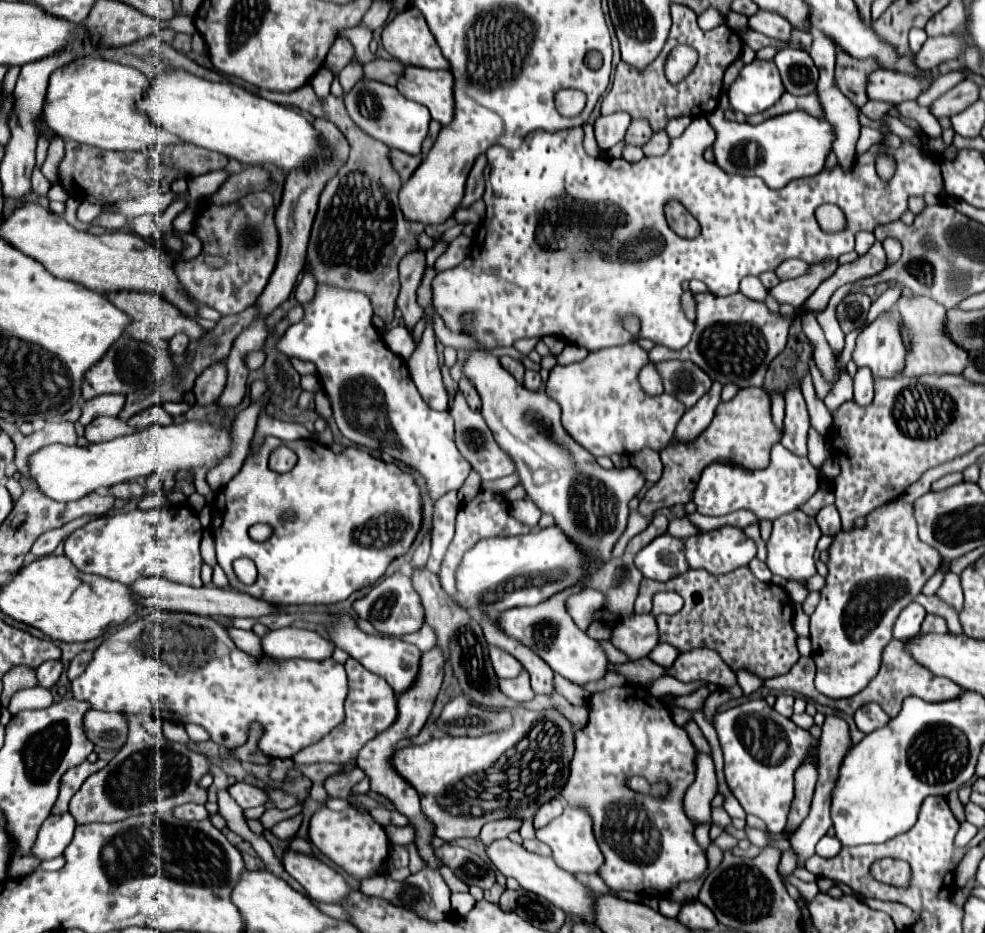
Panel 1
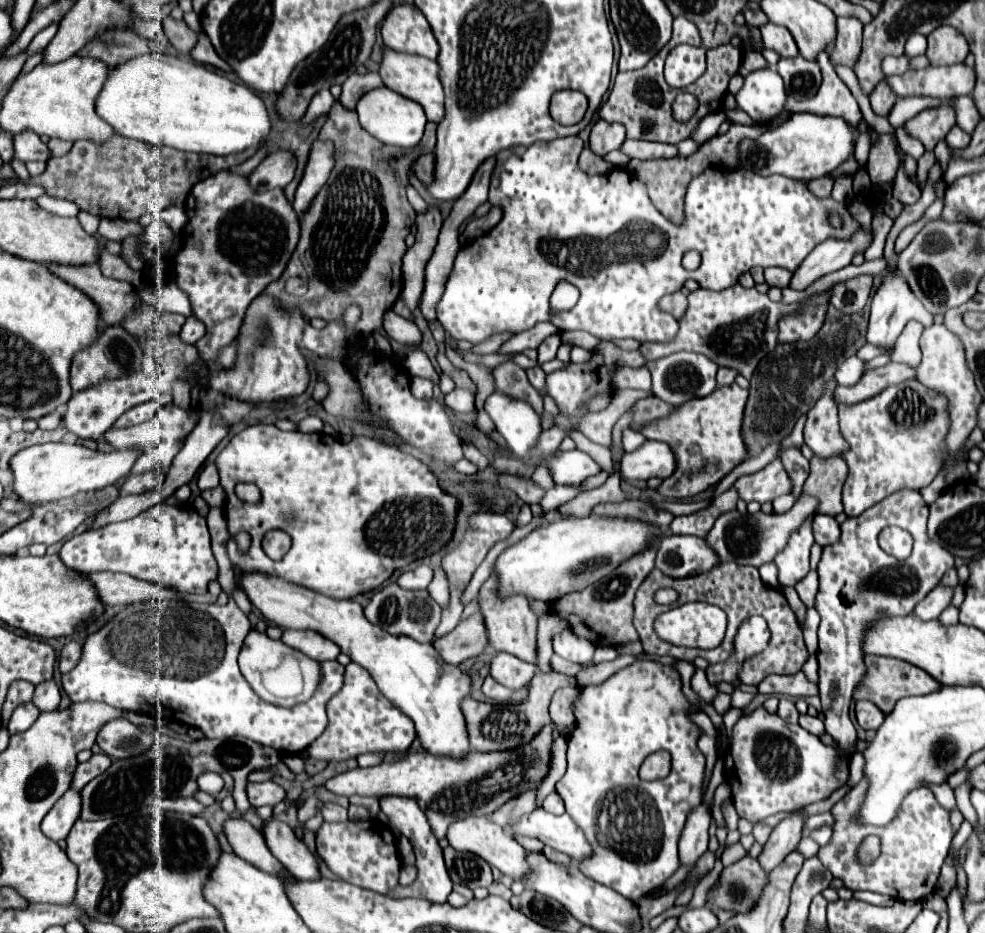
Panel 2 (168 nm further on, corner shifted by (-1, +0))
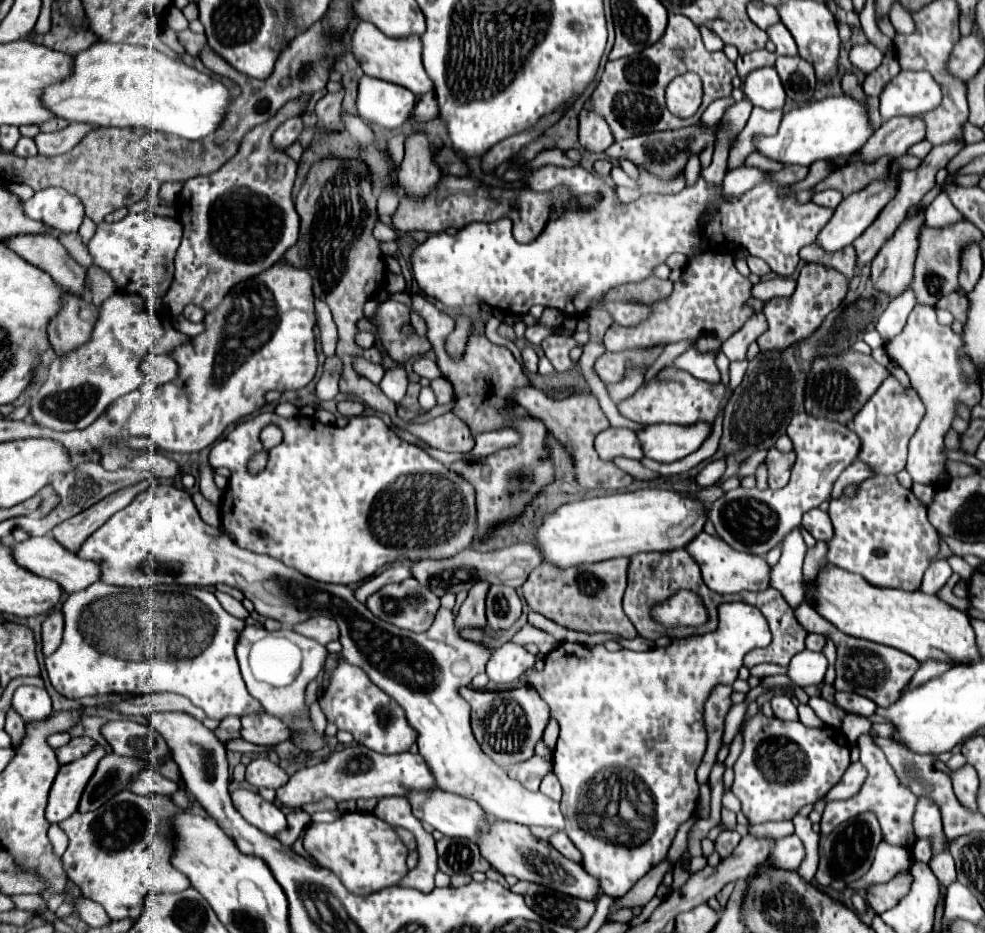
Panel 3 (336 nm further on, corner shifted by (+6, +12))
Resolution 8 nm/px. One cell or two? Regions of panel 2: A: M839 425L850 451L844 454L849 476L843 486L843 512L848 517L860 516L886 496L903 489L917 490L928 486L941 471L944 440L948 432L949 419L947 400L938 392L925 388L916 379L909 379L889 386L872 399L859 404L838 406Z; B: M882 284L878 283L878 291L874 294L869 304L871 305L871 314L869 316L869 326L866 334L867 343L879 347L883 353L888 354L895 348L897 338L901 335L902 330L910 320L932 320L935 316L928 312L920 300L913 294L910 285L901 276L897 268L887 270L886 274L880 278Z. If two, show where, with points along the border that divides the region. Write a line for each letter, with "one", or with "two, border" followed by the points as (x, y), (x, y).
A: one
B: one

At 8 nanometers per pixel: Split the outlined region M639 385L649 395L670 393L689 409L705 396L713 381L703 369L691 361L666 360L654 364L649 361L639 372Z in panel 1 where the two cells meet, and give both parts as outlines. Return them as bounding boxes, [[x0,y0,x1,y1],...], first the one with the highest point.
[[656,360,713,409],[639,361,664,395]]

